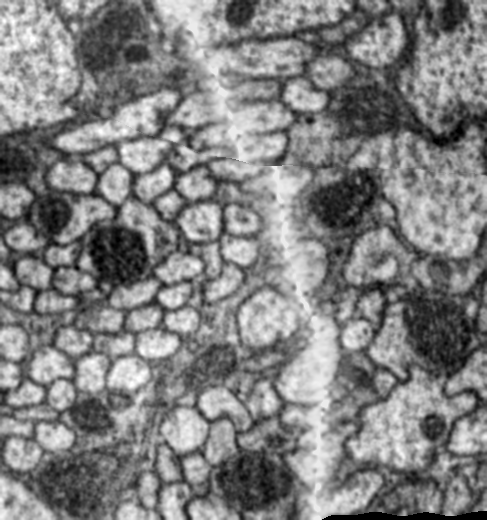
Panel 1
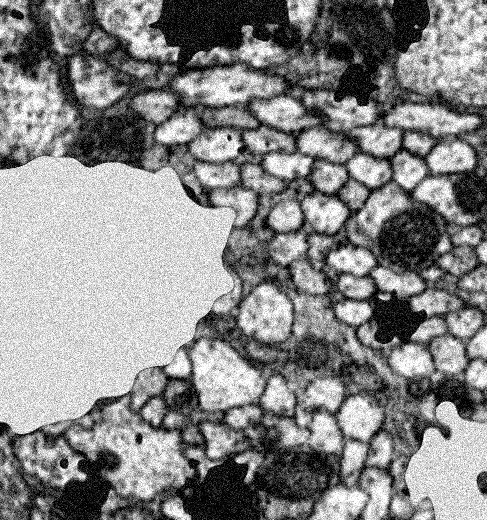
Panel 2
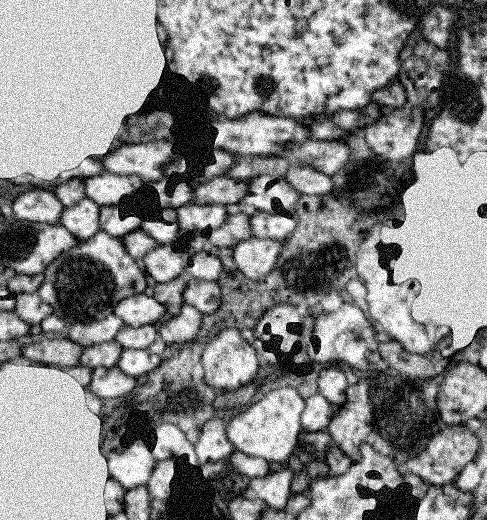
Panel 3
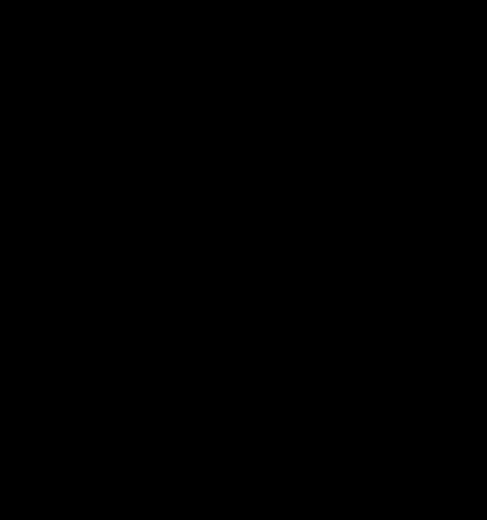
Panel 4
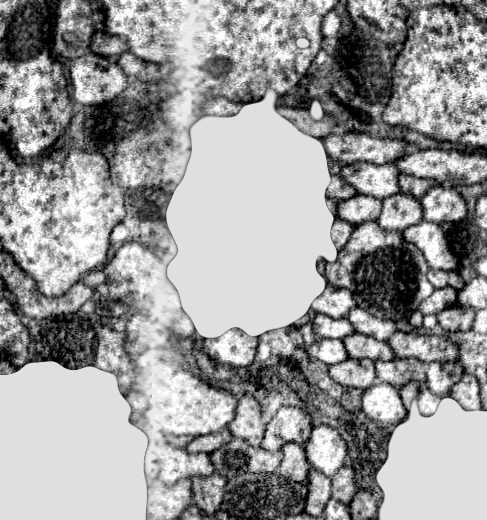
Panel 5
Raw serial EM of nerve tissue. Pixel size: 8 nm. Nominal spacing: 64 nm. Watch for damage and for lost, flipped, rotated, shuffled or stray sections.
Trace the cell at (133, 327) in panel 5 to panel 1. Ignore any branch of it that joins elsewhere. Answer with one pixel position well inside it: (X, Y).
(373, 305)

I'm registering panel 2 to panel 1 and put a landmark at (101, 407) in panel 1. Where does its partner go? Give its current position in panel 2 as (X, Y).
(436, 391)

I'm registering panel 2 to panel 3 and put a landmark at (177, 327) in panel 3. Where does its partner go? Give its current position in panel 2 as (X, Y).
(319, 276)

